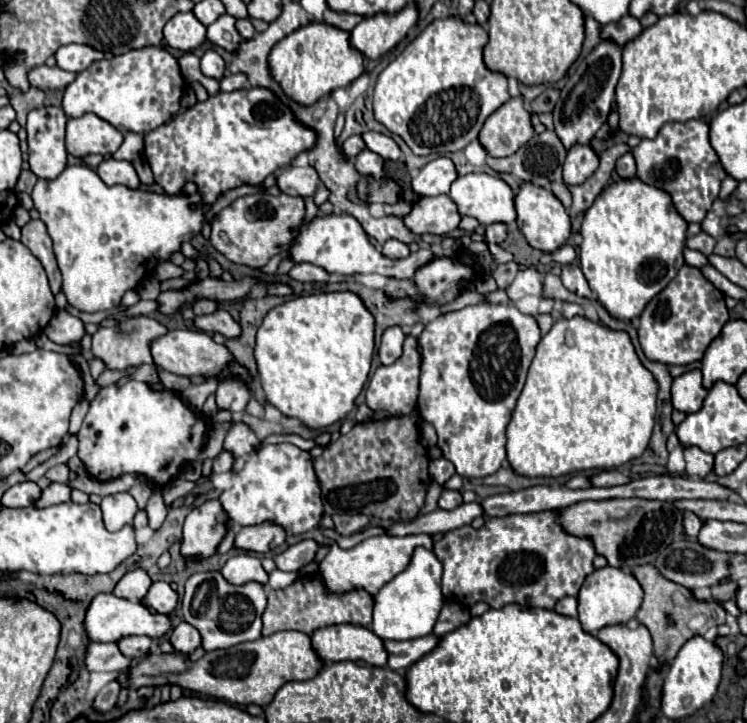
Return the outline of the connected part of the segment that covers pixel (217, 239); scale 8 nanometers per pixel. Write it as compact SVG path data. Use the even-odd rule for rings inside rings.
M269 193L263 195L245 195L235 199L229 207L217 213L215 221L211 223L211 237L209 243L221 251L233 263L241 263L253 269L259 269L269 261L269 257L287 249L289 241L295 235L295 227L305 217L305 203L301 197L291 197L281 193L273 197ZM291 227L291 233L287 233Z

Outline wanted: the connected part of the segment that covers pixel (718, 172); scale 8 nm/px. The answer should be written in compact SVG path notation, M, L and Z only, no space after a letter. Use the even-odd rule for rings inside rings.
M701 119L663 125L655 139L641 139L641 143L633 149L633 157L637 161L637 177L671 193L675 209L687 223L703 221L711 203L719 195L721 181L727 177L719 155L709 143L709 123Z

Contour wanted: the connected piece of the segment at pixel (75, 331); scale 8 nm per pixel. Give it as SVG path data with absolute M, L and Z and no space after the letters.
M57 311L43 331L57 345L71 345L75 341L81 341L85 335L83 323L77 317L71 317L67 311Z

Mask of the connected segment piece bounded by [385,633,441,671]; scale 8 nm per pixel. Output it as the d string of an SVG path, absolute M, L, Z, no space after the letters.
M433 633L417 637L417 639L409 639L409 641L385 641L387 651L389 651L387 667L393 671L401 671L405 667L411 667L421 657L431 653L439 645L439 641L441 641L441 637L437 637Z

